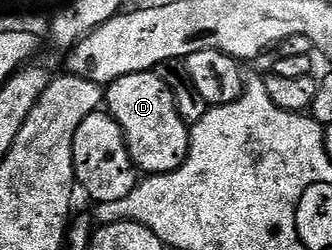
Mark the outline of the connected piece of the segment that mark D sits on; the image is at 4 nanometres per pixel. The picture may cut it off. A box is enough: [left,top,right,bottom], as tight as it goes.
[105,71,191,175]

